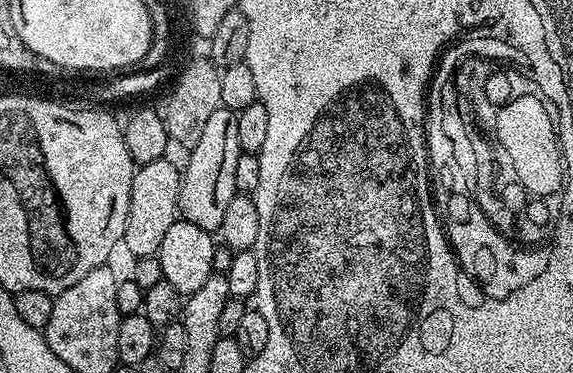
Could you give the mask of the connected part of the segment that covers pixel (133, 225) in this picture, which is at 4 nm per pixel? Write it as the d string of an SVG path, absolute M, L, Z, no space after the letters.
M170 157L148 161L135 170L124 236L124 247L131 251L131 256L157 256L160 241L164 241L164 233L168 233L168 229L172 229L172 225L179 218L178 202L181 188L182 171L179 164L177 167Z

